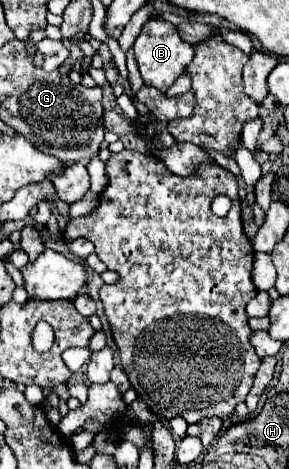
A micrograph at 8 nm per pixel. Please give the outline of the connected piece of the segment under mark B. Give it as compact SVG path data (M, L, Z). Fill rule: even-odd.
M150 18L142 26L142 32L138 34L134 42L134 52L136 52L136 62L138 62L144 84L154 86L160 92L166 92L194 58L194 46L188 42L182 42L176 26L162 18Z

